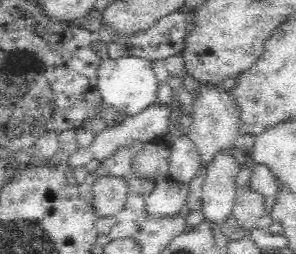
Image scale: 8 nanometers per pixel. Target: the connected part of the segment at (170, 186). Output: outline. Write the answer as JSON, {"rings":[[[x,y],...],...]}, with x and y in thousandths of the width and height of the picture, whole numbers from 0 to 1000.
{"rings":[[[584,705],[534,713],[507,772],[483,795],[486,835],[507,862],[574,858],[628,827],[639,724]]]}

